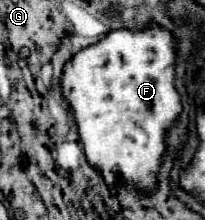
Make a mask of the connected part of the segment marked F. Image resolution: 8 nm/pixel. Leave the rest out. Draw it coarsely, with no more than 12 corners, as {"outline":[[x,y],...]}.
{"outline":[[157,23],[77,51],[61,91],[117,193],[157,189],[183,111]]}

